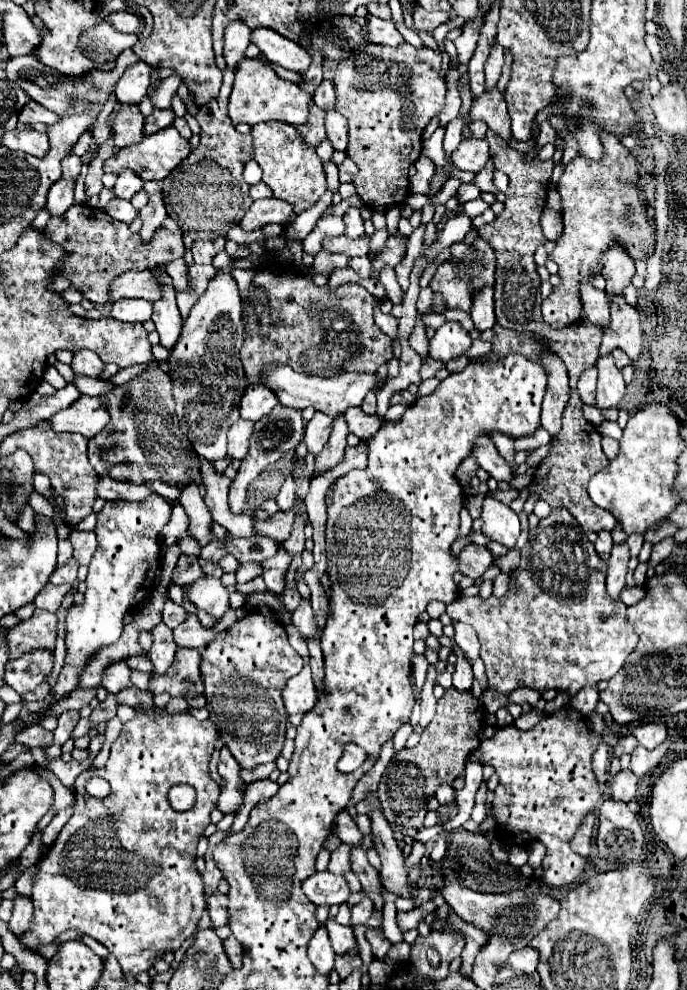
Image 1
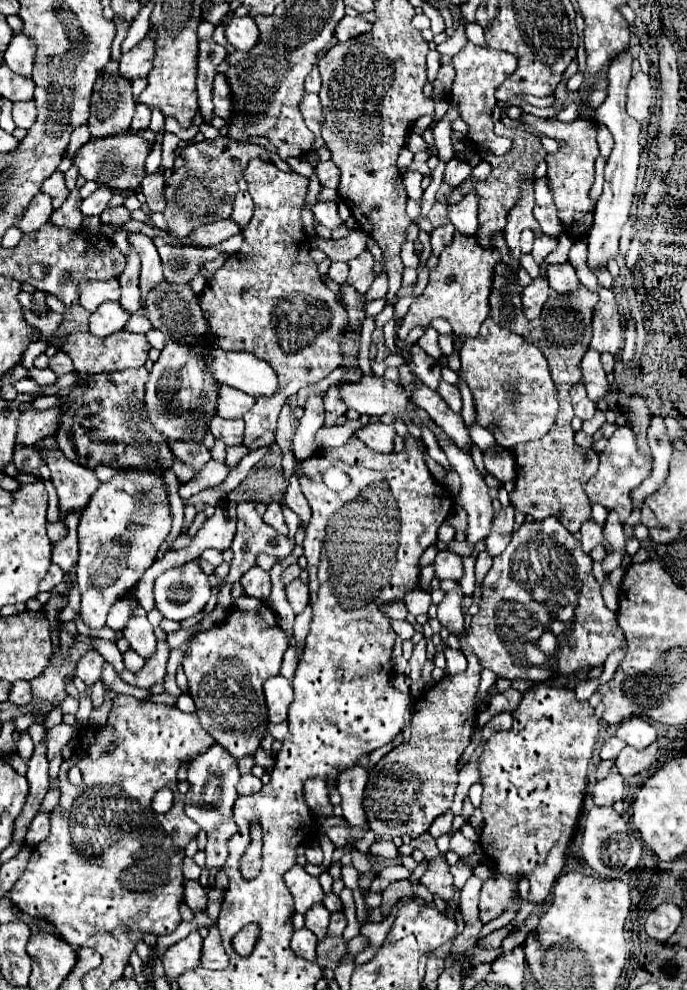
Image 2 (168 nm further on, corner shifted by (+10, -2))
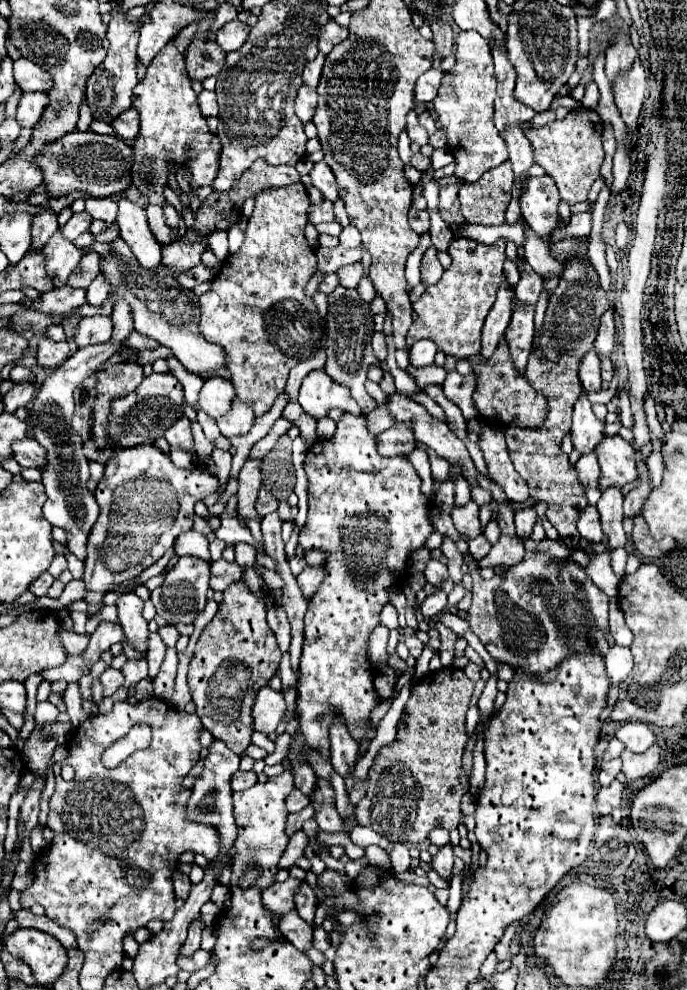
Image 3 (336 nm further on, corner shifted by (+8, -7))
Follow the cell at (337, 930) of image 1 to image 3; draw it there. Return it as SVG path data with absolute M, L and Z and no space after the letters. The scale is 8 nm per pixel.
M302 880L300 884L300 890L296 890L296 912L308 922L312 924L314 920L314 912L316 912L316 894L314 890Z

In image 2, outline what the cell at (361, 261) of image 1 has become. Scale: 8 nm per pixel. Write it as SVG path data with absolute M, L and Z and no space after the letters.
M334 261L334 263L330 265L328 277L330 277L332 281L336 281L338 285L344 285L344 283L346 283L346 277L348 277L348 263L338 263L338 261Z

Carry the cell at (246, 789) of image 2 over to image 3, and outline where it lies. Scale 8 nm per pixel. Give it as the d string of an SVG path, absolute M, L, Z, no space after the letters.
M250 770L250 772L236 772L232 774L232 790L244 790L244 788L250 788L256 784L256 772Z

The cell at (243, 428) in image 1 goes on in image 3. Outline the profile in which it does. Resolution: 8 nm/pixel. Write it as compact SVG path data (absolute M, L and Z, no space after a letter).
M238 398L232 400L232 410L228 410L228 414L224 414L224 418L216 420L222 436L226 436L226 438L248 434L248 430L252 428L252 422L254 422L252 408L244 402L238 402Z

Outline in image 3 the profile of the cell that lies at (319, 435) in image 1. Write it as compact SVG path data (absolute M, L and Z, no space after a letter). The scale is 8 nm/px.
M312 370L300 386L298 396L300 406L312 416L312 418L326 418L328 410L334 406L342 412L350 414L362 414L356 400L350 396L350 390L346 386L340 386L338 382L332 382L324 370Z

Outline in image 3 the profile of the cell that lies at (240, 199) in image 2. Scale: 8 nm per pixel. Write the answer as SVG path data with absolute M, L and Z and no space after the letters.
M242 218L242 220L238 220L238 222L236 222L236 226L232 226L232 228L228 230L228 242L230 242L228 252L230 252L230 254L234 254L234 252L242 246L244 232L246 232L246 220L244 220L244 218Z

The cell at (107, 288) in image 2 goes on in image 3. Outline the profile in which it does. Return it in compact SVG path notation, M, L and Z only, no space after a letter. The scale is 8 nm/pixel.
M60 286L48 292L40 294L38 302L32 302L28 298L20 300L20 304L28 306L34 312L44 312L44 314L74 314L74 308L82 306L86 302L86 290L70 288L70 286Z

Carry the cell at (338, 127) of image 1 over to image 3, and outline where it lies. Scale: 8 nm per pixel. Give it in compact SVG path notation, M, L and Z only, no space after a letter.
M302 84L296 96L296 116L302 122L310 122L314 110L316 110L316 88Z

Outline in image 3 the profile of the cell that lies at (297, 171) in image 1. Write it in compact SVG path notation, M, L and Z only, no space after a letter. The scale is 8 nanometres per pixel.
M302 182L256 194L256 206L252 218L248 220L244 244L236 254L222 262L218 270L220 274L212 280L210 290L198 298L202 312L198 322L200 334L212 344L220 344L228 354L228 372L232 374L236 396L254 410L254 416L262 416L272 408L274 400L284 392L290 368L308 358L322 338L322 320L312 298L304 294L304 286L316 266L314 250L308 246L304 236L308 206L310 200Z

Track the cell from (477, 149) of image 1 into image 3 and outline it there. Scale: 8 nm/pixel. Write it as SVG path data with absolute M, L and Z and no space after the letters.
M446 184L440 186L440 210L450 210L458 198L458 184Z

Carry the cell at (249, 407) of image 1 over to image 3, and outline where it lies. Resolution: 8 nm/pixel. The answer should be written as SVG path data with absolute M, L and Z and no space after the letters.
M208 378L200 390L198 406L212 418L220 418L230 410L232 398L236 396L232 382L224 378Z

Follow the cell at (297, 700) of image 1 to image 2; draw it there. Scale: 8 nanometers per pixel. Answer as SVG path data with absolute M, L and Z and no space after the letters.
M282 675L270 677L264 683L264 697L268 705L268 719L270 723L280 723L288 717L288 707L294 701L294 689L288 679Z

